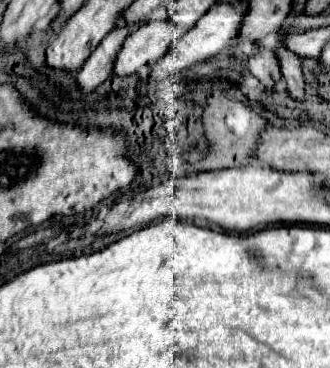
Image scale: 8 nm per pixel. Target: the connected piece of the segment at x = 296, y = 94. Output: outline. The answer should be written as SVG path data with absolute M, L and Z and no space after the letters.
M282 45L276 51L278 51L278 57L280 57L282 77L286 79L286 85L288 85L288 95L294 101L304 101L306 93L304 93L304 77L302 77L302 69L300 69L300 57L290 53Z

